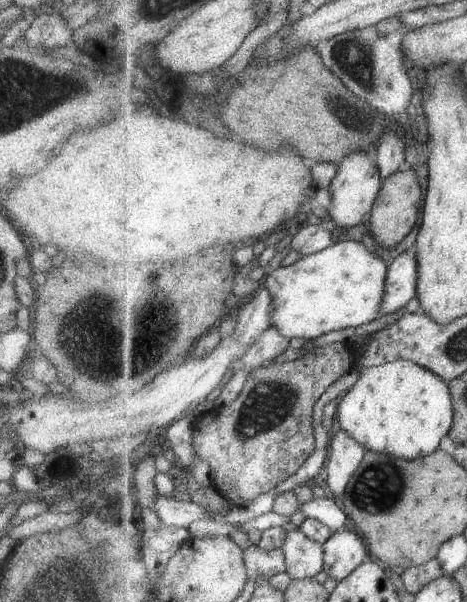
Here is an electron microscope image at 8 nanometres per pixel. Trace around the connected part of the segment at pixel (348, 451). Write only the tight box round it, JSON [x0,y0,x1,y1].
[323,429,367,498]

